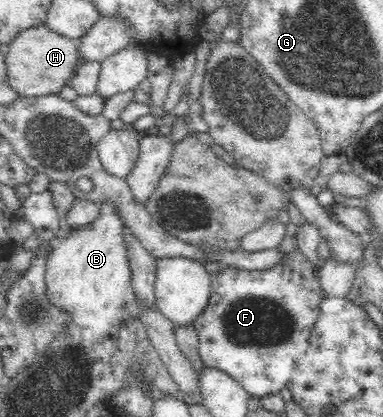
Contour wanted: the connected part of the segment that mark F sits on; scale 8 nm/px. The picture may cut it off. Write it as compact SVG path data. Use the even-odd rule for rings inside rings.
M297 247L282 252L274 263L262 269L215 268L215 272L210 274L209 304L193 324L197 337L196 353L205 368L228 374L253 398L265 398L287 387L293 368L309 349L311 334L319 318L322 298L317 267Z

